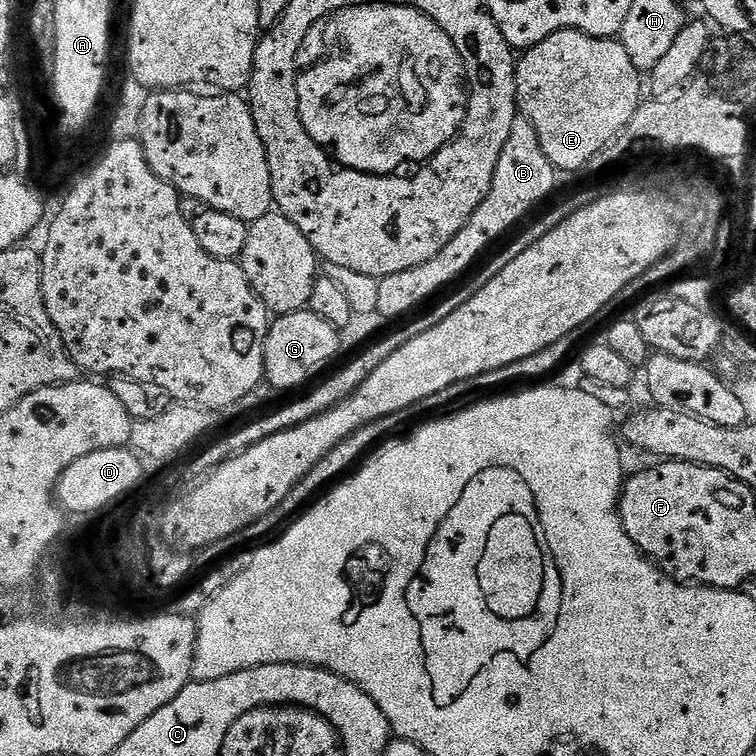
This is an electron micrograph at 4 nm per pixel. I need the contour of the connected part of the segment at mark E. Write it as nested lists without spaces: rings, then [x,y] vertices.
[[[568,28],[564,32],[550,34],[550,38],[546,38],[542,42],[535,44],[532,48],[527,49],[527,51],[517,59],[516,103],[519,111],[534,126],[534,130],[538,130],[538,142],[542,142],[542,150],[546,154],[546,158],[550,158],[550,162],[561,173],[576,171],[579,173],[586,166],[586,162],[590,162],[590,158],[594,158],[594,154],[598,154],[598,150],[602,150],[606,147],[607,144],[631,122],[634,118],[634,114],[640,109],[642,103],[642,95],[640,96],[640,80],[642,80],[642,73],[634,66],[634,62],[630,62],[630,54],[626,54],[624,45],[620,43],[619,39],[605,38],[602,36],[587,36],[584,32],[576,32],[573,28]]]

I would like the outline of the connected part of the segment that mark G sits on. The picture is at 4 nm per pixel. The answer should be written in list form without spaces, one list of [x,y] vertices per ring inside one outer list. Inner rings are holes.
[[[307,310],[276,316],[268,325],[264,347],[267,383],[276,388],[300,388],[307,380],[315,381],[321,375],[319,372],[339,354],[340,336],[341,333],[330,326],[326,318],[318,318],[318,314]]]

